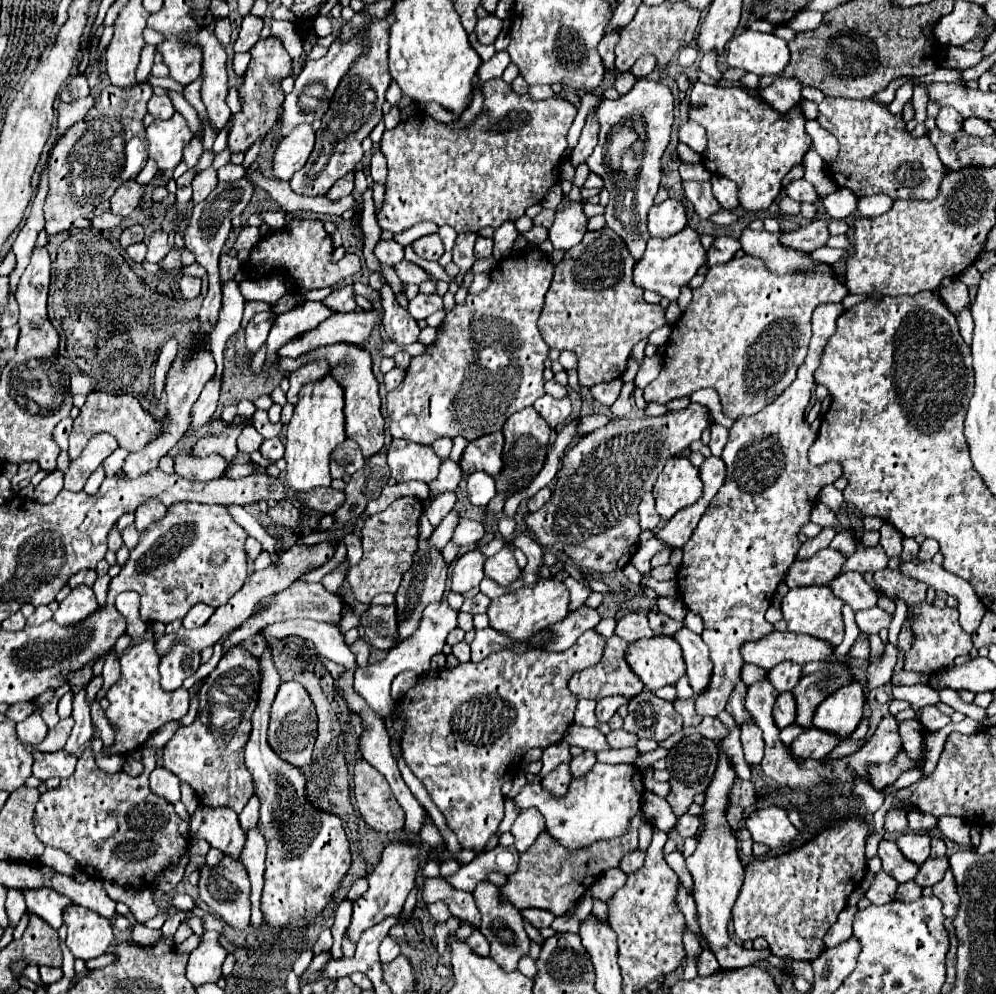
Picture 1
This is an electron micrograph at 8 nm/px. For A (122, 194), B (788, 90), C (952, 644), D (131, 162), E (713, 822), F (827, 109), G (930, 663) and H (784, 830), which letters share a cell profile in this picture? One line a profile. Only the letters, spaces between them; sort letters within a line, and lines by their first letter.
A
B
C G
D
E
F
H

